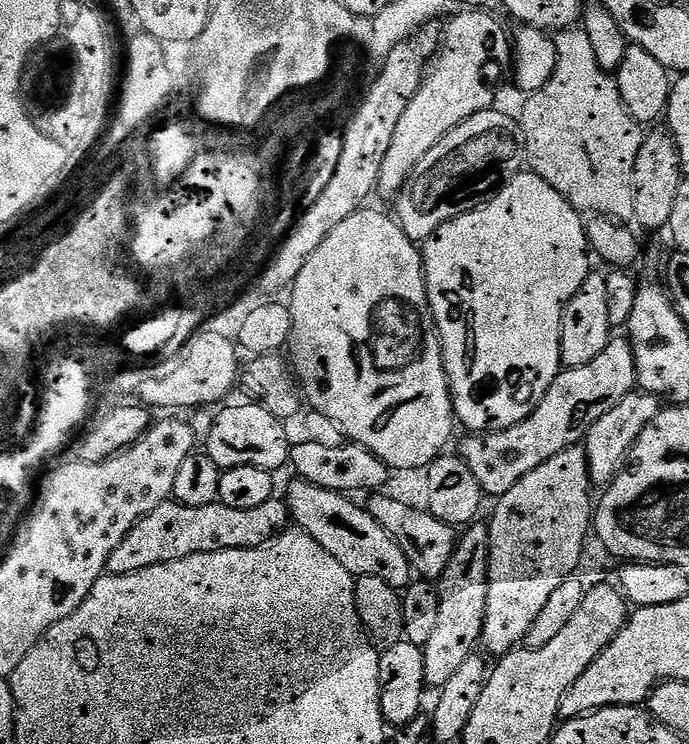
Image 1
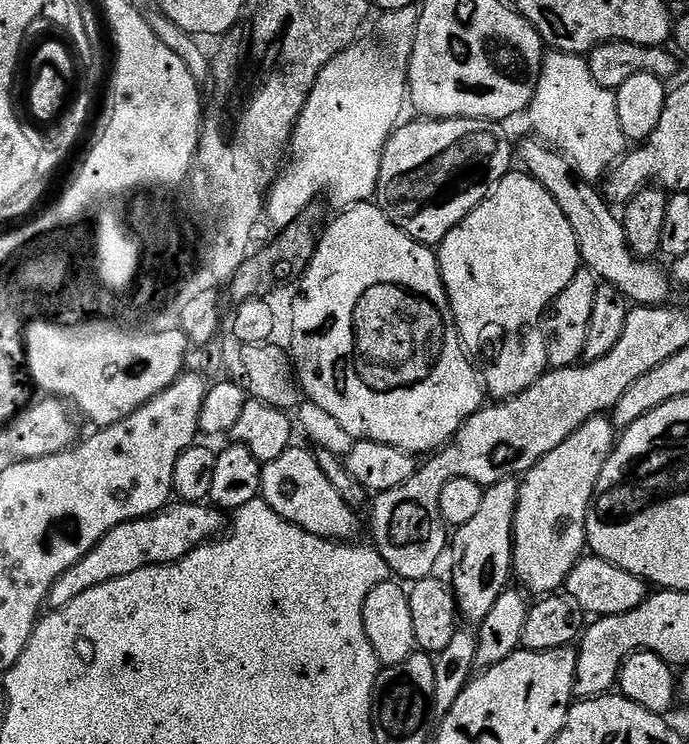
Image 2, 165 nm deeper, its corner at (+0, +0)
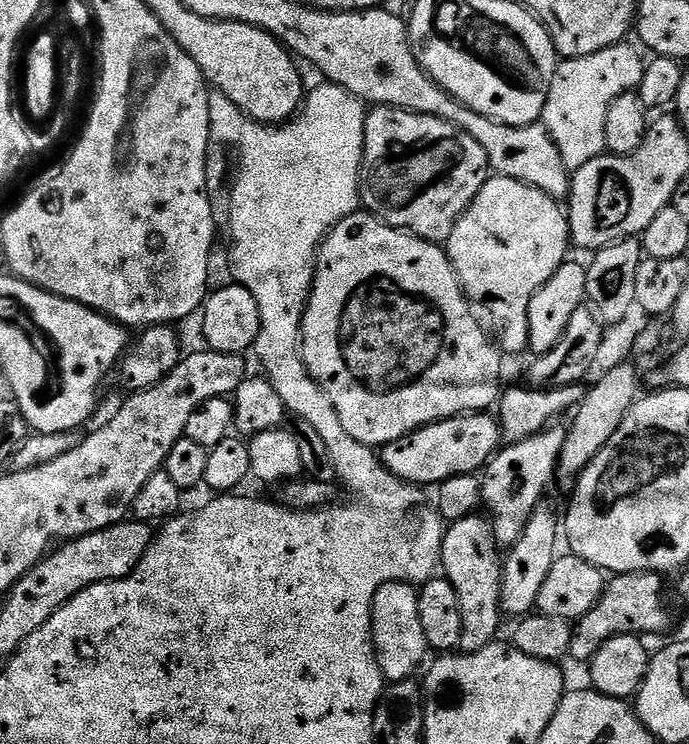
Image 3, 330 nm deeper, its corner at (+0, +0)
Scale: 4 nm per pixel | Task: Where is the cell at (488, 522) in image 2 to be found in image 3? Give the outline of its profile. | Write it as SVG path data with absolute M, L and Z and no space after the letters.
M549 426L544 431L526 440L518 440L501 447L500 451L488 461L482 472L484 486L483 507L492 521L494 538L501 549L507 550L522 538L522 530L526 530L526 522L534 514L534 510L545 499L548 487L558 476L562 446L568 437L568 428Z

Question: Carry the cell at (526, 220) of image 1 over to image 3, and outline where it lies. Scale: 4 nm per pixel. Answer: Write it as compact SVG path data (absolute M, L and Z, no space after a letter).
M493 175L472 199L472 205L456 219L454 230L446 241L448 260L454 266L469 301L476 306L481 304L494 319L500 320L495 335L505 353L523 353L527 349L530 298L534 298L534 294L542 290L542 286L546 286L546 282L550 282L550 278L554 278L554 274L566 263L568 248L570 233L565 209L542 190L514 178Z

